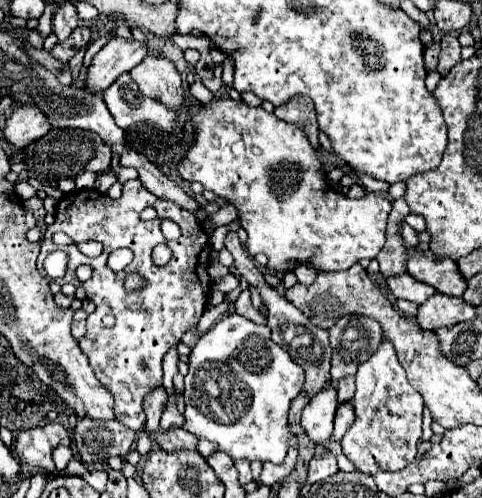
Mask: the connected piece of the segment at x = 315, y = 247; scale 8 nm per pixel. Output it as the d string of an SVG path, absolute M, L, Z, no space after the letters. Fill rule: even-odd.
M217 98L211 106L195 106L189 102L181 110L181 122L197 124L197 136L185 158L179 162L181 178L187 182L201 182L205 190L227 198L239 210L241 226L247 232L245 250L251 256L265 254L269 268L285 272L289 260L311 264L321 272L347 270L363 258L375 258L385 244L385 226L391 212L391 202L381 194L367 194L367 198L347 198L329 186L321 170L317 152L297 124L279 120L261 106L253 108L231 98Z

